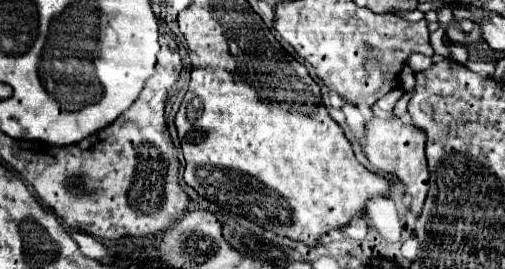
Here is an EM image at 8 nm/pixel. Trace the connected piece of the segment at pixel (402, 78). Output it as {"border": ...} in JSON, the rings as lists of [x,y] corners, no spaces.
{"border":[[[406,64],[399,73],[399,86],[406,92],[412,91],[416,84],[415,75],[416,73]]]}

